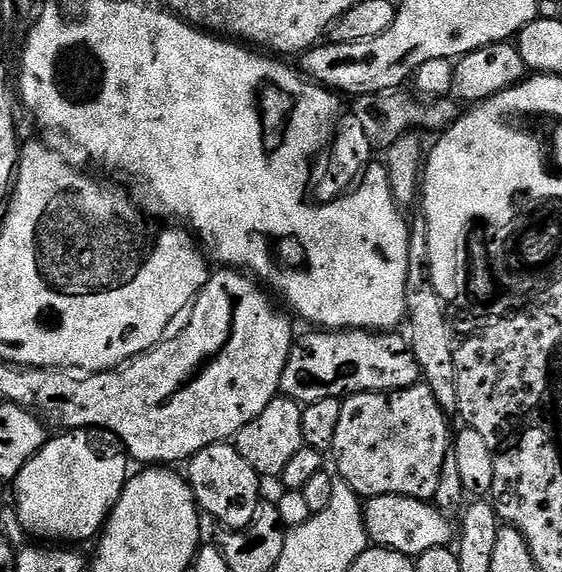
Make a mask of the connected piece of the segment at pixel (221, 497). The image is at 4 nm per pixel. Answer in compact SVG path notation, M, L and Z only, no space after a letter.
M224 442L205 446L205 450L191 457L186 468L185 475L195 495L195 501L206 515L208 512L213 519L220 520L223 523L222 527L227 530L250 526L261 503L261 477L253 470L253 466L249 466L249 462L245 462L245 458L241 458L234 443Z

